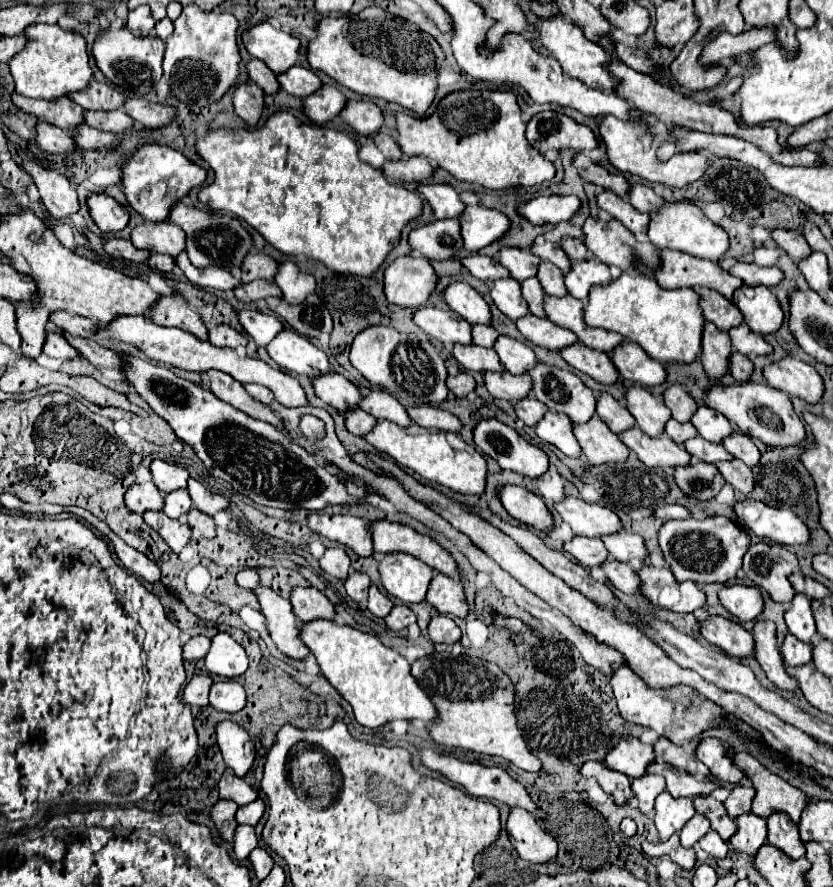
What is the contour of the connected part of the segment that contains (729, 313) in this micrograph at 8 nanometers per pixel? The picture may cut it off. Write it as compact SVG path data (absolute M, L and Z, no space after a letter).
M695 288L701 296L701 308L705 312L705 318L713 322L721 332L729 332L735 326L743 324L743 314L735 304L719 296L717 292L711 292L709 288Z

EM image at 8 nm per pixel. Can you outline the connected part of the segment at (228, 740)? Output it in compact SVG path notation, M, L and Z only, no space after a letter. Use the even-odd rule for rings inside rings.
M231 720L219 722L215 726L215 732L217 732L219 750L223 754L227 768L231 768L235 776L243 778L255 760L255 746L249 734ZM245 748L247 748L247 756L245 756Z

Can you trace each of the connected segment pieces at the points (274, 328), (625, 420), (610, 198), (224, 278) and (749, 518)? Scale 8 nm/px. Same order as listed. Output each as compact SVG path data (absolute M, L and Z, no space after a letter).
M241 310L239 322L257 346L267 346L285 328L279 318L261 314L257 310Z
M603 392L601 398L597 400L597 414L609 426L609 430L615 432L617 436L621 436L625 430L635 426L635 418L629 414L629 410L625 406L621 406L607 392Z
M605 190L597 196L597 204L609 212L613 218L617 218L627 230L631 230L633 234L639 234L639 232L647 232L647 226L649 226L649 216L643 216L643 212L635 210L627 200L615 196L613 192Z
M187 254L183 256L177 256L175 258L177 266L185 272L185 276L189 278L189 282L197 284L197 286L209 286L209 288L215 288L215 290L235 290L241 282L237 278L233 278L227 270L223 268L197 268L189 262Z
M745 498L735 504L735 514L755 536L769 538L775 544L797 546L809 542L807 526L791 510L771 508L763 502Z

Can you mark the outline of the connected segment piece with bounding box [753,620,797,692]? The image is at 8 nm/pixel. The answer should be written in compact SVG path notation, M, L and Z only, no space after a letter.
M759 620L753 628L755 636L755 658L765 670L767 678L779 688L779 690L795 690L795 678L791 678L785 672L785 662L781 658L779 646L777 646L777 636L775 636L775 624L767 620Z

